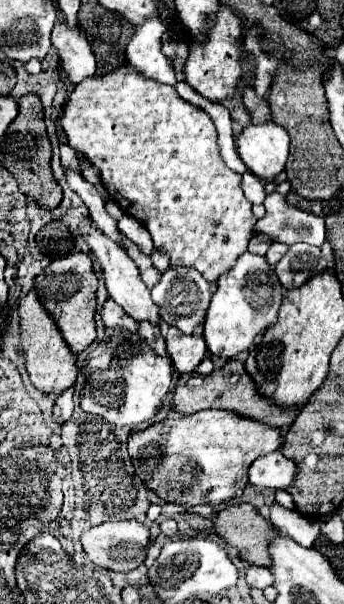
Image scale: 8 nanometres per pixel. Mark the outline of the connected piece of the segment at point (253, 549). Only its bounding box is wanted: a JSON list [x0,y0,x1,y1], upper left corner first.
[187,503,277,567]

